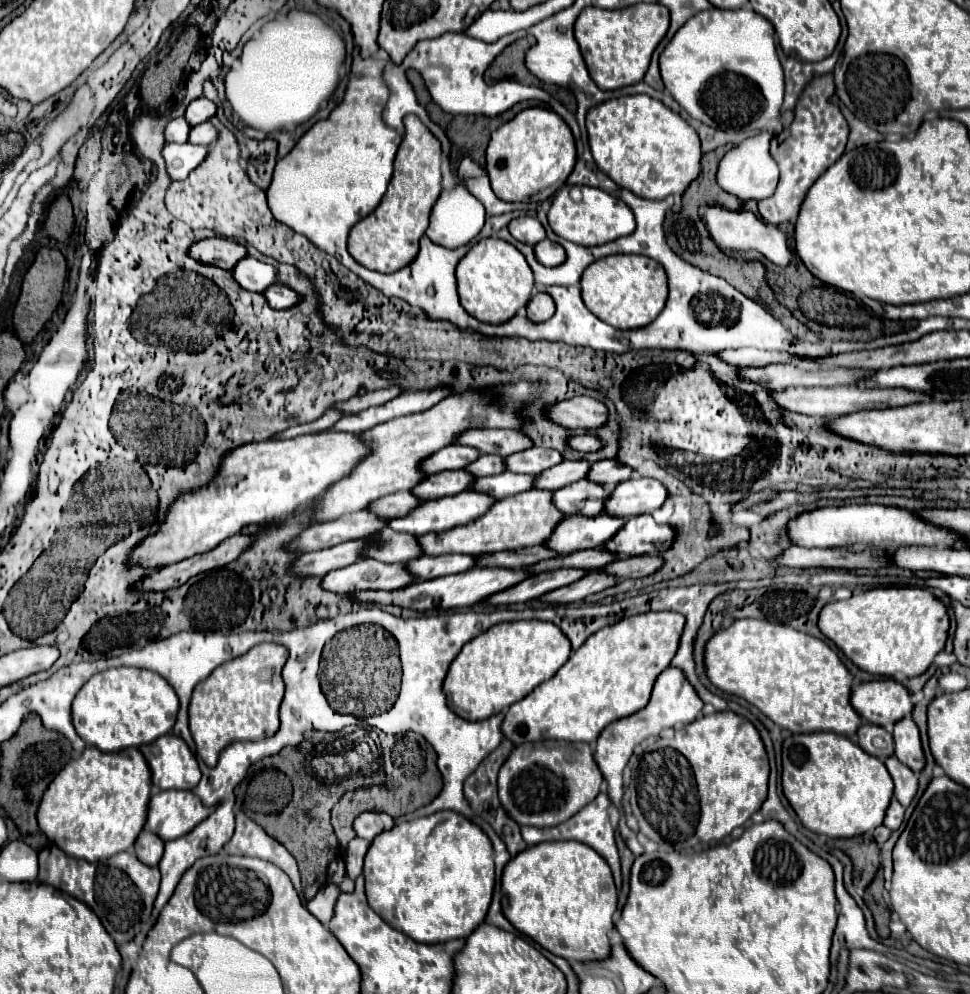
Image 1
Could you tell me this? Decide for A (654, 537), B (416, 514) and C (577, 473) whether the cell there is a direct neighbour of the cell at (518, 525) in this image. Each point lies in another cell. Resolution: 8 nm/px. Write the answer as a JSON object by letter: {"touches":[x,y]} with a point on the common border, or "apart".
{"A":"apart","B":{"touches":[458,524]},"C":{"touches":[542,489]}}

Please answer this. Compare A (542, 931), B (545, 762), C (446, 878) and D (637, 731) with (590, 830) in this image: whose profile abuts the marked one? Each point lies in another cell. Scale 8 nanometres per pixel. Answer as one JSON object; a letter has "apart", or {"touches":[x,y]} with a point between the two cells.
{"A":{"touches":[589,846]},"B":{"touches":[564,820]},"C":"apart","D":{"touches":[608,795]}}

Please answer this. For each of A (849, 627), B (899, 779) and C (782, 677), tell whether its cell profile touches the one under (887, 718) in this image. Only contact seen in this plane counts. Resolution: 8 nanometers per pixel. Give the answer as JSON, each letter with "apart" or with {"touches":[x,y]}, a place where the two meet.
{"A":{"touches":[889,677]},"B":"apart","C":{"touches":[851,703]}}

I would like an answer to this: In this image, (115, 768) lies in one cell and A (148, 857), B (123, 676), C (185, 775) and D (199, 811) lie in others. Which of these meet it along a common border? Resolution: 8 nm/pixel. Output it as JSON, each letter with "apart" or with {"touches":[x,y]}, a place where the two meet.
{"A":{"touches":[136,837]},"B":{"touches":[111,752]},"C":{"touches":[147,765]},"D":{"touches":[146,811]}}

